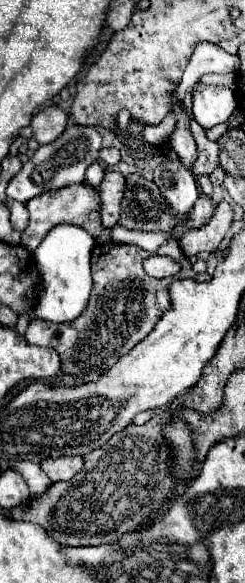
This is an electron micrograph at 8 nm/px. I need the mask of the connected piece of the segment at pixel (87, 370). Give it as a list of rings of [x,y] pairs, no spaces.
[[[107,242],[107,244],[97,244],[93,248],[93,256],[91,256],[91,264],[93,264],[93,294],[89,300],[89,306],[85,310],[85,314],[81,314],[81,318],[69,322],[69,324],[51,324],[51,322],[31,322],[25,338],[29,340],[29,344],[37,344],[37,346],[53,346],[59,352],[61,358],[61,370],[67,374],[75,374],[79,376],[83,382],[93,382],[97,380],[101,374],[105,374],[105,370],[109,370],[123,354],[127,354],[137,342],[141,342],[157,324],[157,320],[161,318],[161,314],[169,308],[169,292],[167,286],[169,282],[173,282],[177,276],[173,278],[151,278],[147,276],[147,272],[143,270],[143,260],[149,258],[151,254],[141,250],[139,246],[133,244],[117,244],[117,242]]]

